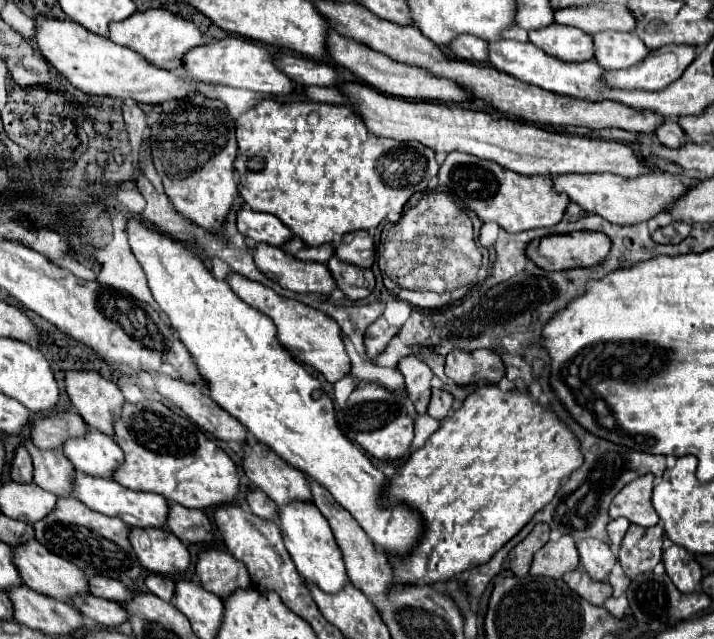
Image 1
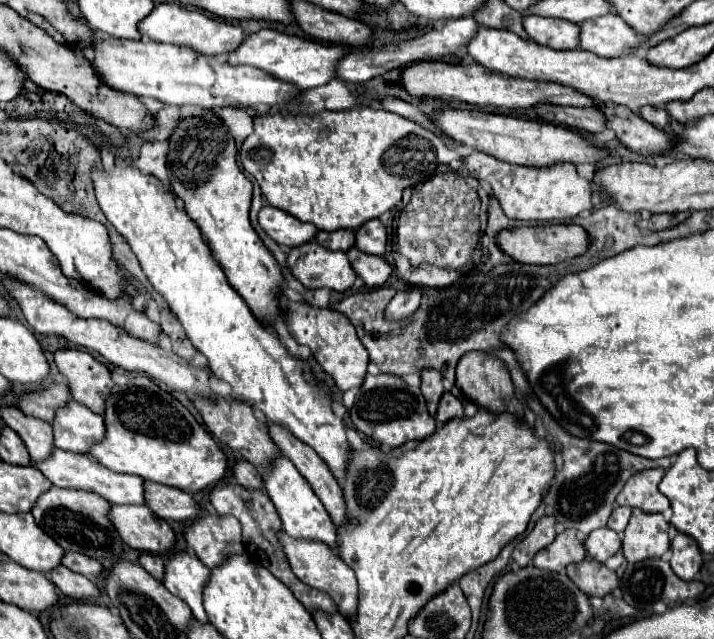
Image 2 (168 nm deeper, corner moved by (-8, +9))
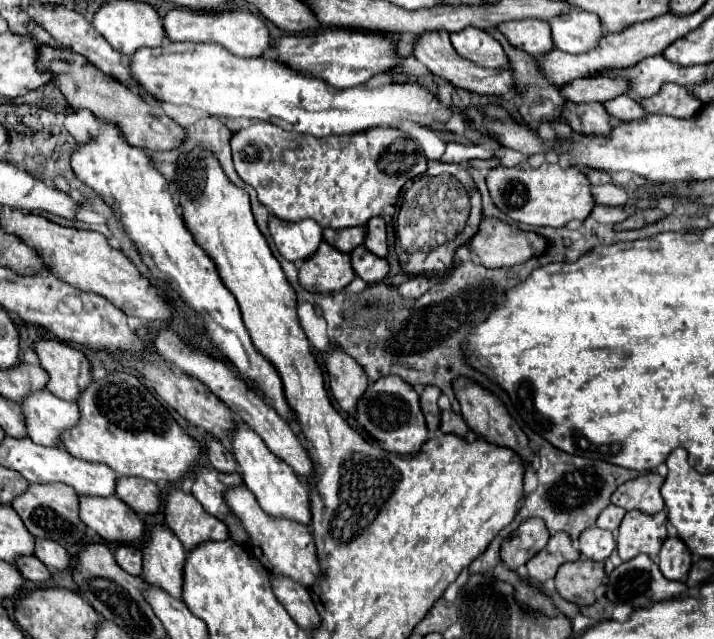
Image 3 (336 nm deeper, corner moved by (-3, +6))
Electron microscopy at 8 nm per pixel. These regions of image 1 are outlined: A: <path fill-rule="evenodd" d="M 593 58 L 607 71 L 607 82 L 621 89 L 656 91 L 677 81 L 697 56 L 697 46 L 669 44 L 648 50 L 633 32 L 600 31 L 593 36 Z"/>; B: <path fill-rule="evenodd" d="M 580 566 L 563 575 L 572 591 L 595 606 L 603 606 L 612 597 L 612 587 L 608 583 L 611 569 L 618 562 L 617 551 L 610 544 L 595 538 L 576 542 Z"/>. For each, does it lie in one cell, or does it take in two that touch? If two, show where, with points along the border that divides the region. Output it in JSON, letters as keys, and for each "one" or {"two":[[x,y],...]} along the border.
{"A":{"two":[[648,50],[646,55],[635,64],[626,68],[609,69],[607,71]]},"B":{"two":[[580,566],[593,578],[607,582]]}}

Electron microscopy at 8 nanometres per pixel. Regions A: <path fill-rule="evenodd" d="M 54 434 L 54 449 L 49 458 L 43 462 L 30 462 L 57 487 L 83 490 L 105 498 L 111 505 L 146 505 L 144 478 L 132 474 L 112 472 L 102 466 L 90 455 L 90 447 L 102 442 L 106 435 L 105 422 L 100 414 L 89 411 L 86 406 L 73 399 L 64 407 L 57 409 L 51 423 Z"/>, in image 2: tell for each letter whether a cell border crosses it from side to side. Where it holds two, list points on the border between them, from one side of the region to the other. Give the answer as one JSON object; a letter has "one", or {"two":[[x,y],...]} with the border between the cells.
{"A":{"two":[[55,448],[58,447],[75,453],[89,455]]}}

